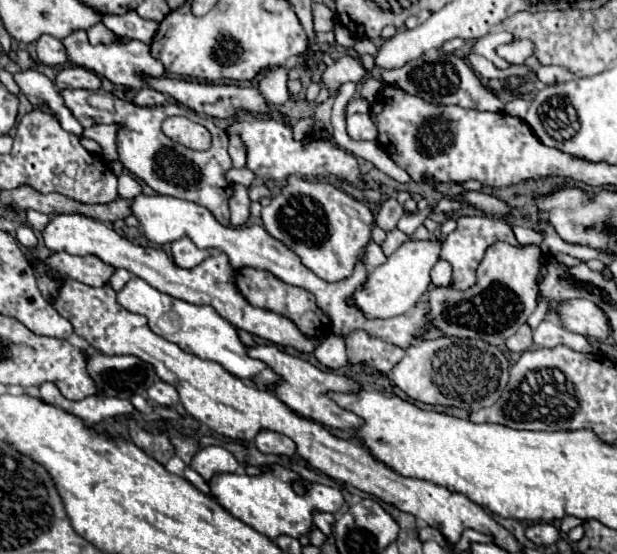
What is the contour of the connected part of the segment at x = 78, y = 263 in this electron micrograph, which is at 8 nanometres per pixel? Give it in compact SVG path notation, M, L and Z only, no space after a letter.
M57 252L47 260L35 262L33 270L39 290L49 302L55 298L57 288L61 286L61 278L65 276L79 282L91 282L91 286L103 286L115 272L113 266L103 264L95 256L71 256L67 252Z

